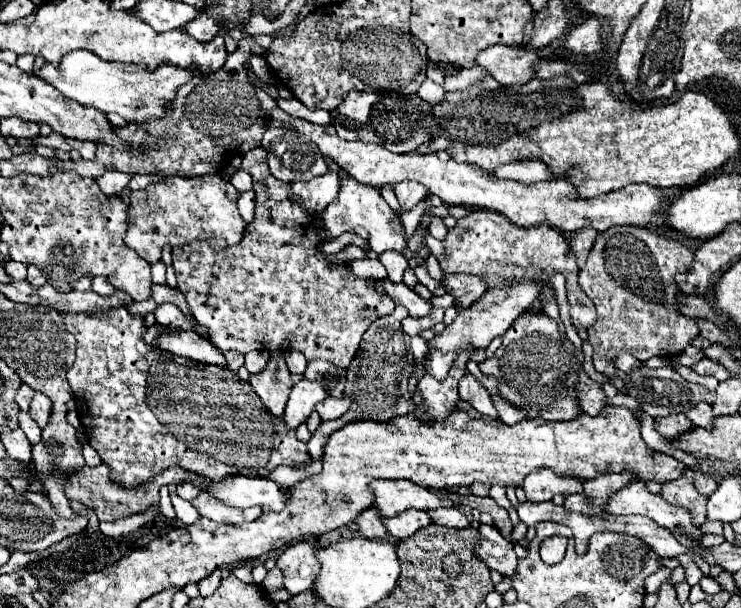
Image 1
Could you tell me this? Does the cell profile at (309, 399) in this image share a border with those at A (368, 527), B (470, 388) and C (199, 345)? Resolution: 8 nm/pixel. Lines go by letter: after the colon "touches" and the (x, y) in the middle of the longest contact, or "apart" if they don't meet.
A: apart
B: apart
C: apart

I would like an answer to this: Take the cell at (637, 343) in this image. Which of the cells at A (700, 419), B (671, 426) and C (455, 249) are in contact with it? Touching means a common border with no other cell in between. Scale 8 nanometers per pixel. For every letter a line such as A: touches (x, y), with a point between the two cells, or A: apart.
A: apart
B: apart
C: touches (588, 297)

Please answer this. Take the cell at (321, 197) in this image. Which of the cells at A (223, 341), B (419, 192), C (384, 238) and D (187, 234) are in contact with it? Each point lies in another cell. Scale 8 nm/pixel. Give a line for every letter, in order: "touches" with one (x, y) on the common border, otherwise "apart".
A: touches (299, 203)
B: apart
C: touches (334, 198)
D: apart

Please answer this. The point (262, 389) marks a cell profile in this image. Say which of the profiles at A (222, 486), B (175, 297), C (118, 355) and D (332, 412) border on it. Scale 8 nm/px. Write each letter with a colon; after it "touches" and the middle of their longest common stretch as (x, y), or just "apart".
A: apart
B: apart
C: touches (262, 401)
D: apart

